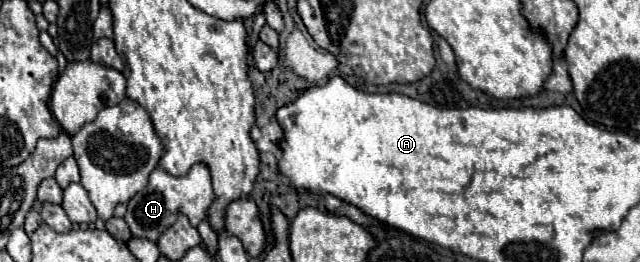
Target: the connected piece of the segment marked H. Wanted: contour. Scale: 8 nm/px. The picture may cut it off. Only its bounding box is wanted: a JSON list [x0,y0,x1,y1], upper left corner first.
[125,164,215,242]

